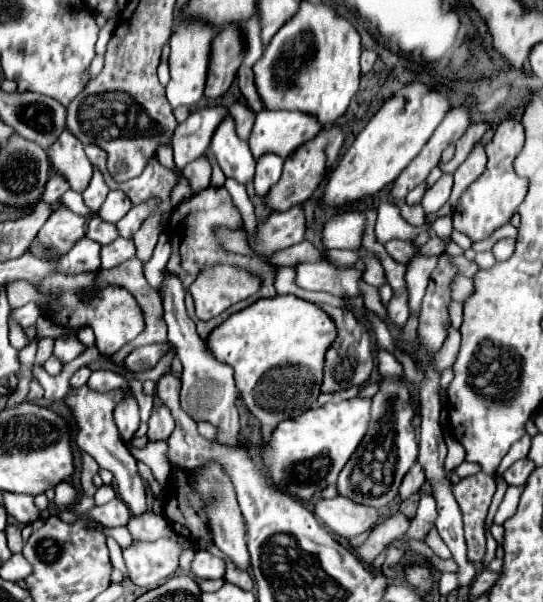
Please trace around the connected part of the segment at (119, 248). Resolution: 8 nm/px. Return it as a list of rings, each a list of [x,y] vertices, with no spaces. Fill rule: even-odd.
[[[117,238],[115,242],[101,248],[101,268],[115,268],[133,256],[135,256],[133,240]]]

